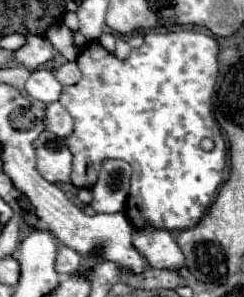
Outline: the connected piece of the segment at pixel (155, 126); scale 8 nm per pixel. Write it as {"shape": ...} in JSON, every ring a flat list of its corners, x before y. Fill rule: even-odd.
{"shape":[[178,28,166,33,146,33,144,45,134,49,126,61,104,51,100,43,88,43,76,63,82,79,74,87,64,87,60,95,60,103,74,119,74,133,66,139,72,153,72,183,76,187,90,187,104,159,128,161,134,173,125,213,134,227,142,227,146,221,166,231,194,227,222,185,226,167,226,145,212,114,218,43,210,35],[206,137,216,145,212,151,202,151,200,147,200,141]]}

